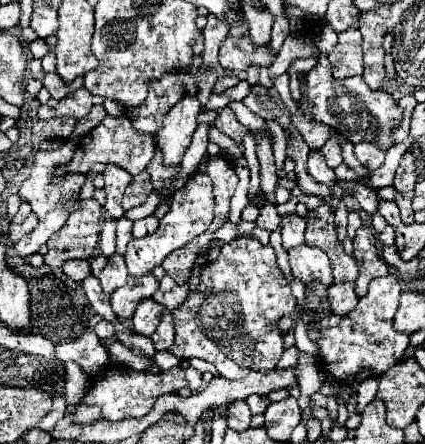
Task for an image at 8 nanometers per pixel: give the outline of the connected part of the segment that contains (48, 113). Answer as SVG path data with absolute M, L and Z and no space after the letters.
M85 87L69 93L67 97L63 97L57 107L47 107L47 105L41 105L39 111L37 111L37 117L39 119L53 119L53 117L75 117L77 121L83 119L91 107L93 107L93 101L91 101L91 93L87 93Z

